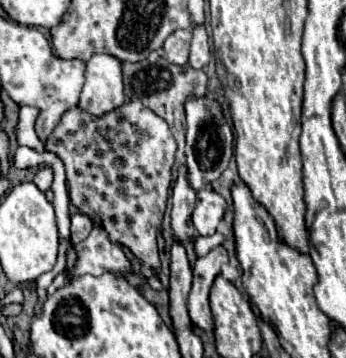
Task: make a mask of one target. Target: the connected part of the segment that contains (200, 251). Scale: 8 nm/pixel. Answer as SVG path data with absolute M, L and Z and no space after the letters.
M214 233L210 237L196 237L194 239L194 249L196 249L196 255L202 257L204 253L208 253L210 249L214 249L216 245L220 245L224 241L224 237L220 233Z

